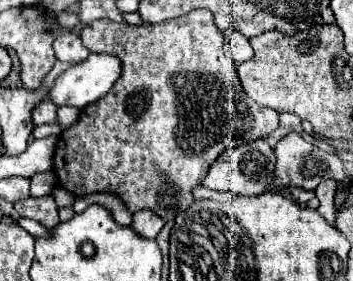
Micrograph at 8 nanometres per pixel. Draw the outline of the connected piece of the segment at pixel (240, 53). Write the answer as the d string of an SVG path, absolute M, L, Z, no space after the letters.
M231 29L225 33L227 37L227 51L231 55L231 59L235 59L235 65L243 63L245 59L251 59L253 57L253 49L251 49L251 43L245 35L241 35L239 31Z

